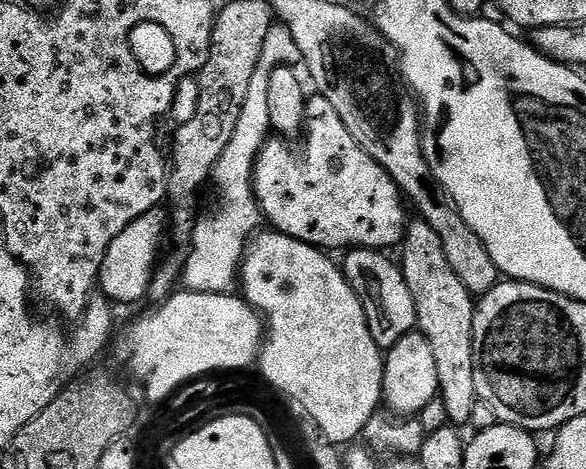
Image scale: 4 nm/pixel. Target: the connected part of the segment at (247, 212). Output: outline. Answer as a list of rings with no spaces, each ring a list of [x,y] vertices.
[[[281,22],[273,24],[264,40],[260,58],[252,74],[248,88],[248,99],[242,104],[242,116],[238,128],[232,137],[232,144],[222,152],[211,181],[220,189],[220,203],[213,214],[199,219],[192,233],[190,256],[184,265],[182,282],[187,289],[203,294],[230,294],[237,289],[241,277],[240,263],[249,242],[261,229],[262,215],[260,205],[256,203],[256,194],[252,191],[252,169],[256,166],[256,157],[264,147],[266,132],[272,130],[270,124],[270,75],[276,67],[299,67],[303,63],[301,49],[288,26]]]

